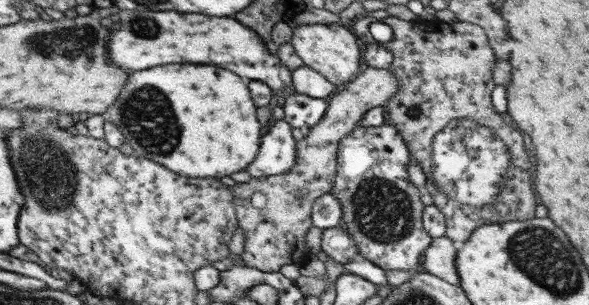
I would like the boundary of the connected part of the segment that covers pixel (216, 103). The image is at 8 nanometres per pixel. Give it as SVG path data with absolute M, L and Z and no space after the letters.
M205 64L159 66L155 70L135 72L105 117L121 129L135 154L154 159L177 174L189 178L233 176L241 170L247 171L262 149L263 127L257 120L258 106L252 97L249 81L243 80L234 71Z

